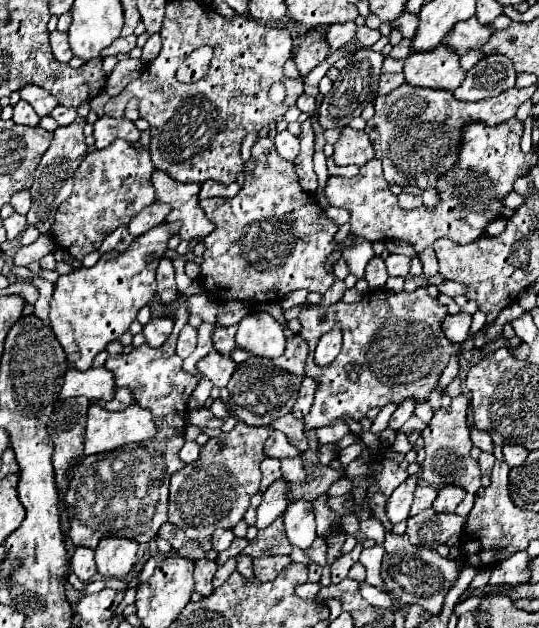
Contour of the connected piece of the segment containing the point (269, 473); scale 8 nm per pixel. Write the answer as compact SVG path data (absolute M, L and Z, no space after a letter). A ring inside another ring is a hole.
M267 456L263 462L261 462L261 472L263 472L263 480L261 480L261 492L271 484L275 482L277 478L281 478L281 462L279 458L271 458Z

